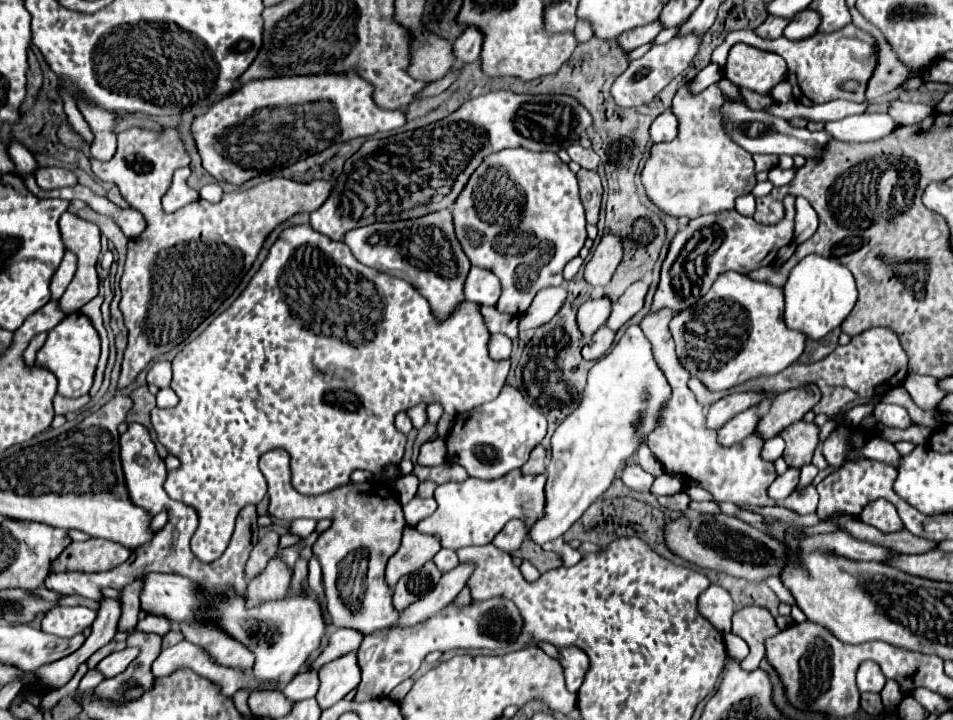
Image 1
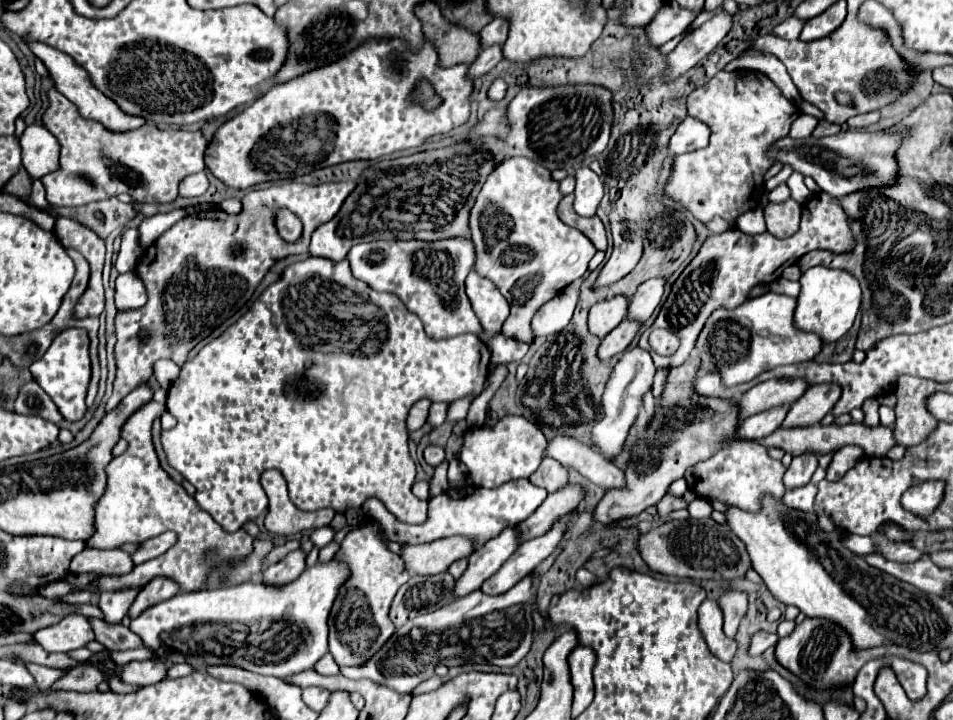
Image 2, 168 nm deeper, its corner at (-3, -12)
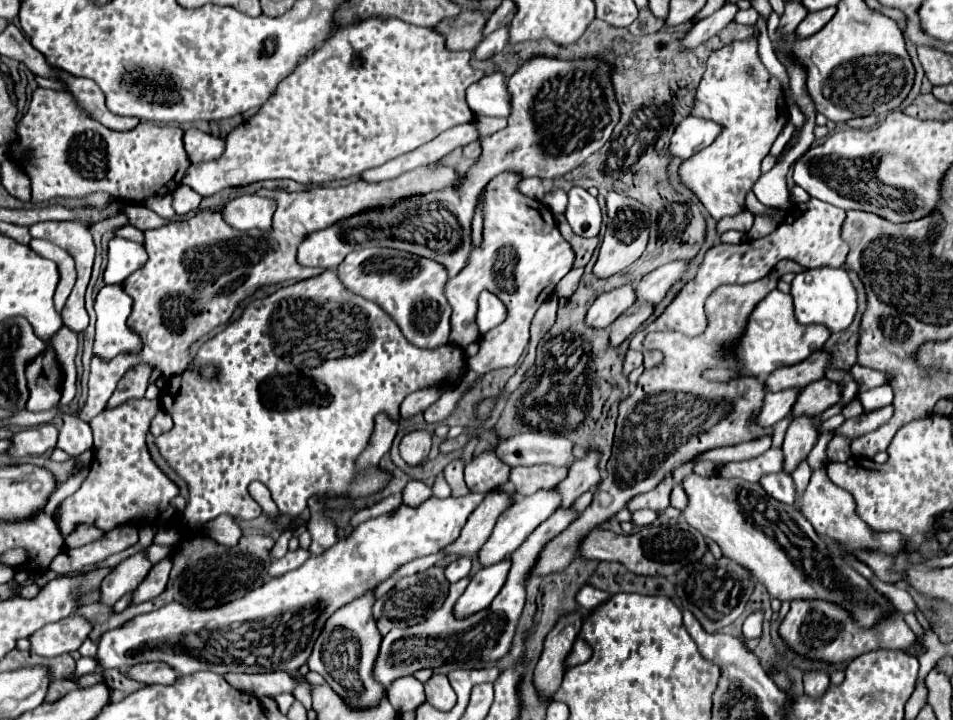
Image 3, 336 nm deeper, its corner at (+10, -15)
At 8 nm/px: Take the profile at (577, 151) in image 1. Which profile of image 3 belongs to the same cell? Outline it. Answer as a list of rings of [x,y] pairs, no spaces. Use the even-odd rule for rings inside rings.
[[[572,187],[568,193],[568,207],[566,219],[572,231],[580,237],[598,237],[602,227],[602,211],[596,201],[586,189]]]

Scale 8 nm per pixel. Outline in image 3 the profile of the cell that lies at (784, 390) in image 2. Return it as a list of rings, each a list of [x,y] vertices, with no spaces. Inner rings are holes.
[[[816,351],[814,355],[810,355],[802,363],[774,371],[766,379],[766,391],[774,393],[774,391],[790,389],[790,387],[806,387],[812,381],[822,379],[826,373],[826,367],[830,367],[830,353]]]

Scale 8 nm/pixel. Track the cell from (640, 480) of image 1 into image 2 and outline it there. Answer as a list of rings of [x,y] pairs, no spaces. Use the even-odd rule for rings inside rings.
[[[557,434],[547,446],[547,454],[563,466],[577,468],[585,478],[605,490],[623,488],[625,484],[625,472],[619,466],[609,464],[599,452],[591,450],[591,446],[581,444],[571,436]]]

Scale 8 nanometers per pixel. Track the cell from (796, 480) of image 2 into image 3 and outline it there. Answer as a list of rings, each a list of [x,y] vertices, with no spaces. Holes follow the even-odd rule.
[[[800,415],[796,417],[784,437],[784,469],[790,473],[794,471],[794,467],[806,459],[806,455],[810,453],[810,449],[814,447],[818,439],[818,417],[806,417]]]

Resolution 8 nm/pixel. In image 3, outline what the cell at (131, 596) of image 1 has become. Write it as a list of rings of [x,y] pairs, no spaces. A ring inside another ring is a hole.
[[[162,559],[158,561],[152,571],[146,575],[146,579],[138,585],[138,589],[134,591],[134,605],[136,603],[144,603],[144,601],[150,601],[154,597],[158,597],[164,589],[166,589],[166,583],[168,583],[168,573],[172,569],[172,561],[170,559]]]

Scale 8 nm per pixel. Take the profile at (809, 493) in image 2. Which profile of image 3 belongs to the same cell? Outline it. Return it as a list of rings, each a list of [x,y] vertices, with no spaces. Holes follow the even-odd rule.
[[[780,471],[780,473],[774,473],[774,475],[764,475],[760,479],[760,485],[764,487],[764,491],[778,499],[780,503],[794,503],[796,499],[796,489],[794,489],[794,481],[790,479],[788,473]]]

